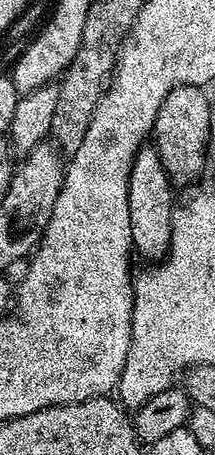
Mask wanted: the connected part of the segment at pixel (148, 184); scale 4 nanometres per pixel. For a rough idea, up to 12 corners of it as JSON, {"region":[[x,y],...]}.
{"region":[[153,145],[128,176],[133,253],[158,264],[172,240],[175,187]]}

